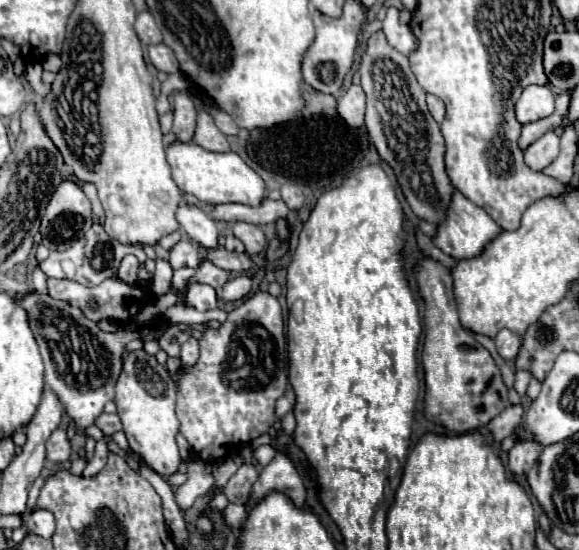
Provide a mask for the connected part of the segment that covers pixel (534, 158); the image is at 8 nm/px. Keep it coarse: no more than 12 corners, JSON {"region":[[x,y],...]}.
{"region":[[547,131],[525,151],[533,171],[545,169],[559,151],[559,135]]}

